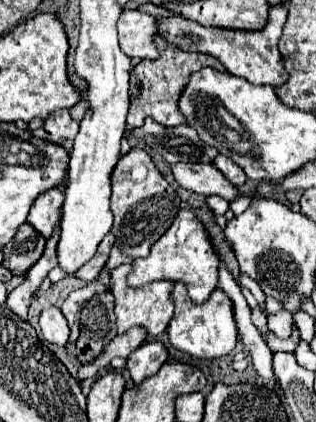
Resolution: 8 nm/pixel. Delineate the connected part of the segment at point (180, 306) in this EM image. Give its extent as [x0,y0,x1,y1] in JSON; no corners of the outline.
[167,282,237,358]

